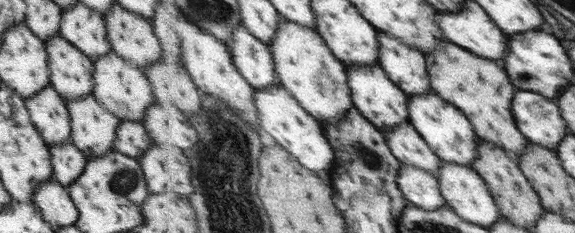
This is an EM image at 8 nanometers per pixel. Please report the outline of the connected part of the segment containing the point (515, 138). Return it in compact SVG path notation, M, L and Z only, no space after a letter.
M451 41L426 55L432 90L467 114L482 141L503 147L518 160L518 156L525 153L530 141L516 124L511 106L518 88L505 68L500 67L495 60L474 54Z

